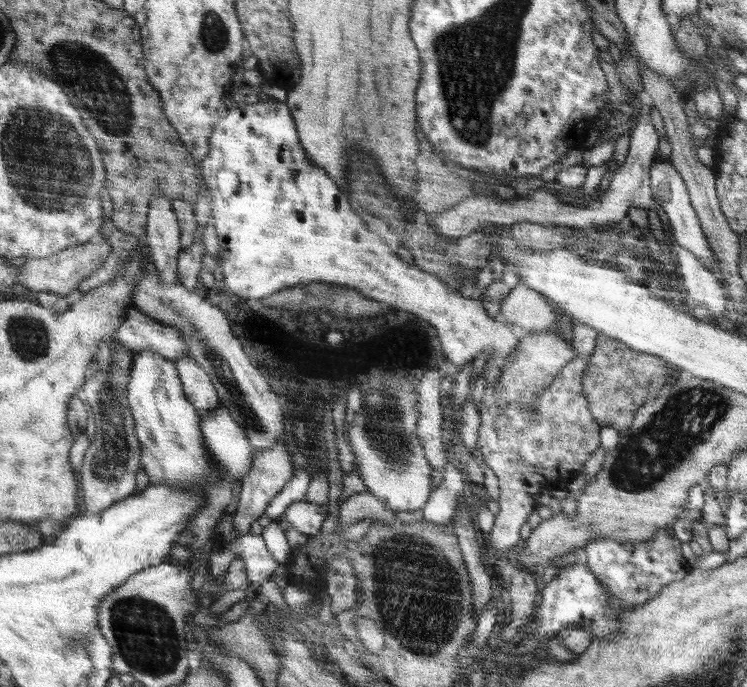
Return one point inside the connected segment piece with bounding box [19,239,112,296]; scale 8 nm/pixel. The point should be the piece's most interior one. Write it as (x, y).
(62, 273)

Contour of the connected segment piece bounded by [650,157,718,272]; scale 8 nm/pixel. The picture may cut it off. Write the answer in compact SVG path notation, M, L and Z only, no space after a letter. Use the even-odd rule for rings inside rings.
M656 157L652 164L650 177L653 199L660 204L660 208L663 208L668 215L668 224L666 226L669 233L672 234L682 248L693 252L706 268L717 272L717 258L715 258L713 250L707 243L706 236L701 230L699 218L691 205L689 192L683 178L669 161L661 160L659 157Z

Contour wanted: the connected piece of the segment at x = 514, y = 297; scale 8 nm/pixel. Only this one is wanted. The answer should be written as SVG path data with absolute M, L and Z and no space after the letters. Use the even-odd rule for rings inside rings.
M523 280L508 293L502 304L500 312L512 324L521 327L522 334L534 334L546 330L556 318L554 303L550 302L532 287L526 286Z

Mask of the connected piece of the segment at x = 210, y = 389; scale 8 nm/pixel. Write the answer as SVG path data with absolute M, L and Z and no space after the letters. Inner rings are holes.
M192 357L176 359L175 363L179 368L180 378L183 379L187 398L191 399L192 406L202 416L220 407L220 399L210 377Z

